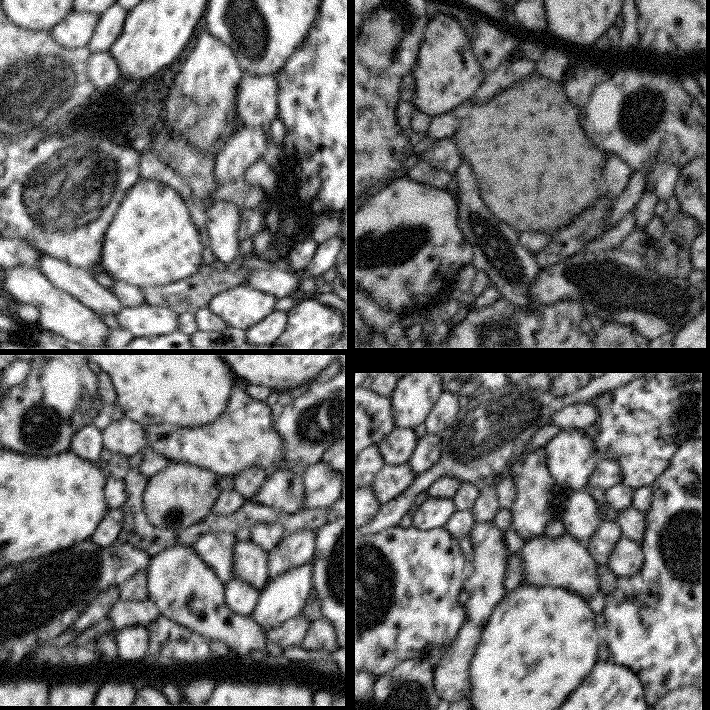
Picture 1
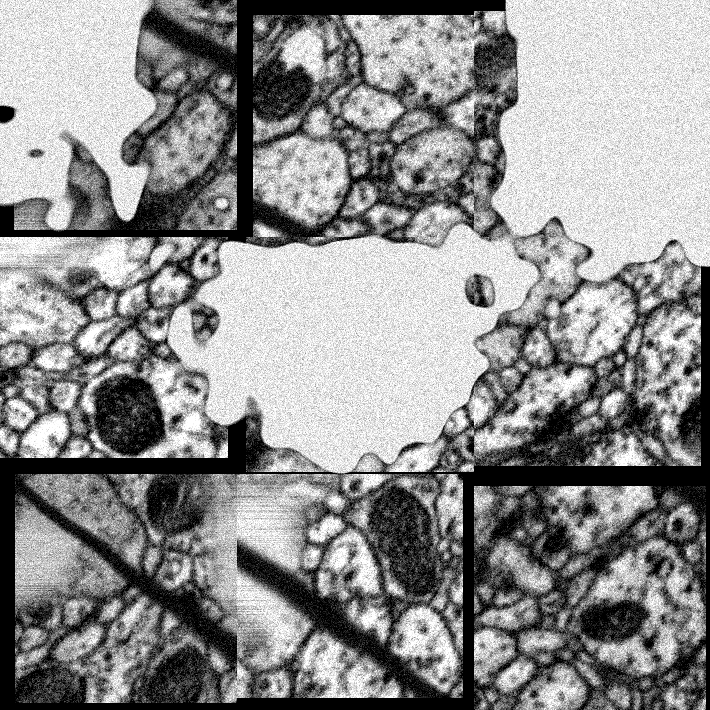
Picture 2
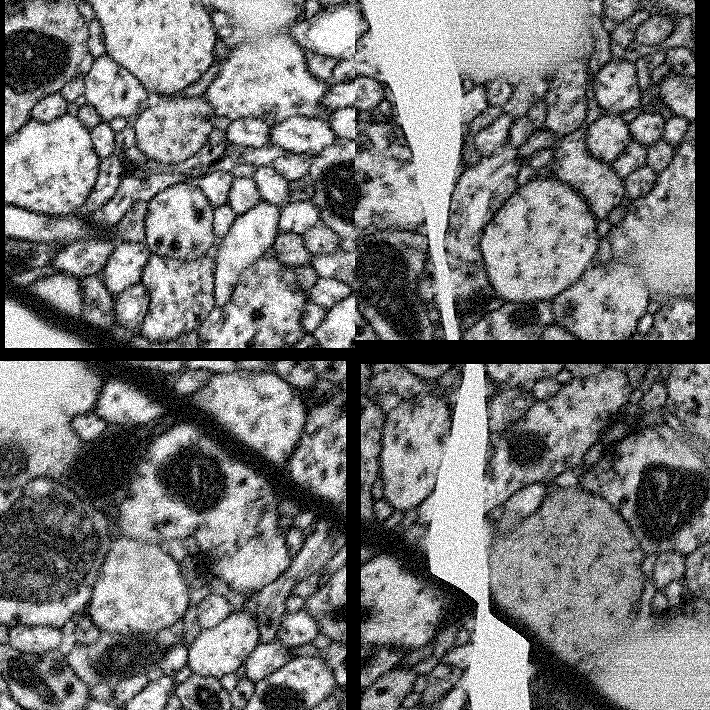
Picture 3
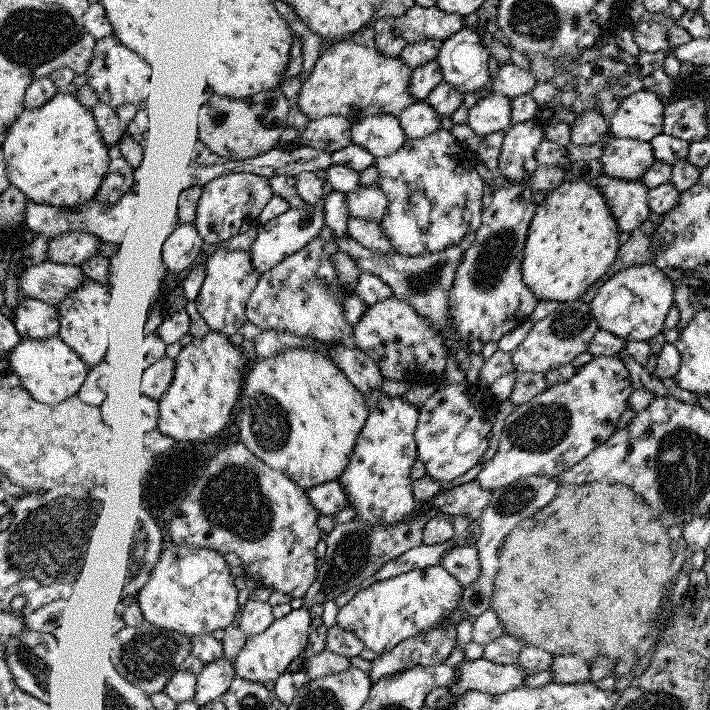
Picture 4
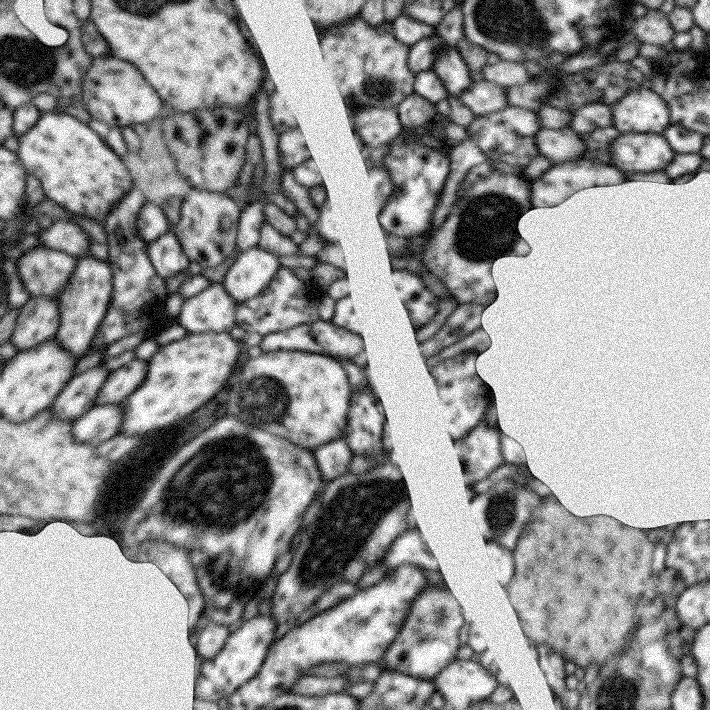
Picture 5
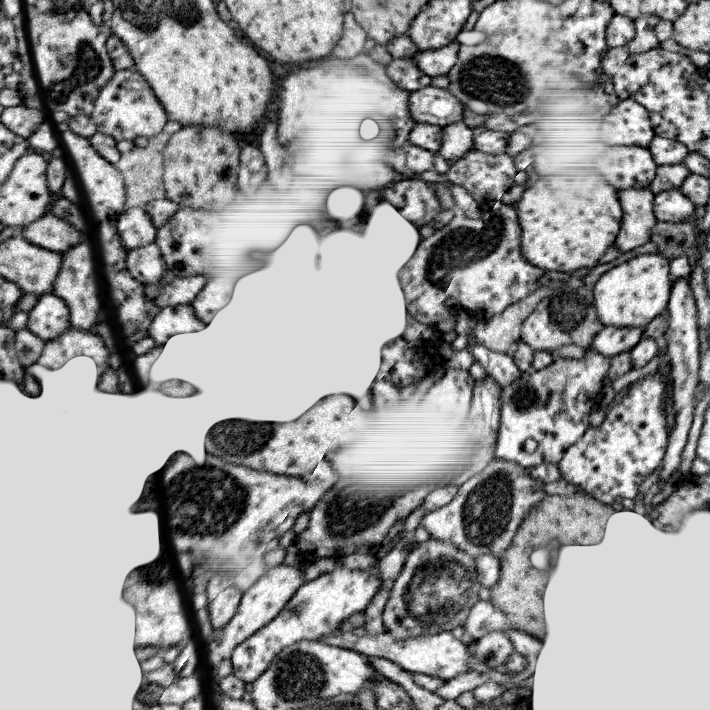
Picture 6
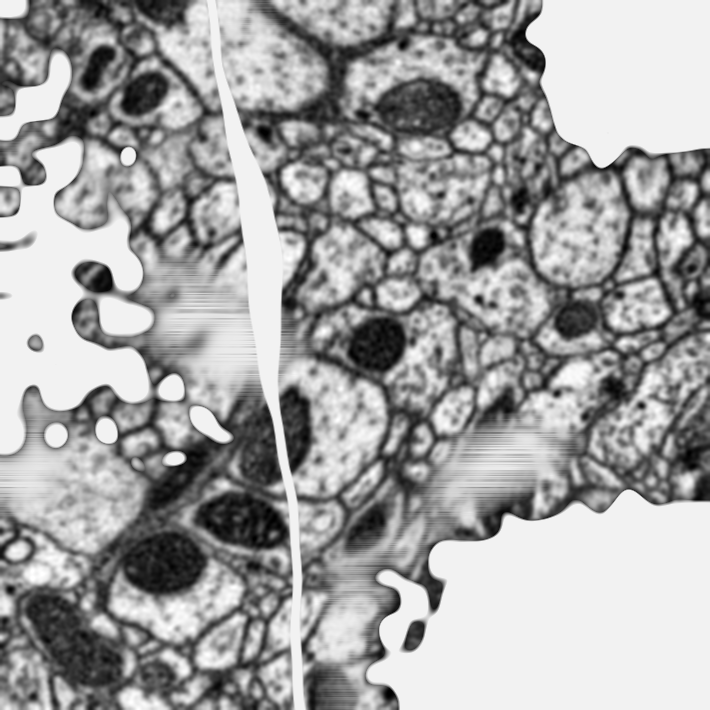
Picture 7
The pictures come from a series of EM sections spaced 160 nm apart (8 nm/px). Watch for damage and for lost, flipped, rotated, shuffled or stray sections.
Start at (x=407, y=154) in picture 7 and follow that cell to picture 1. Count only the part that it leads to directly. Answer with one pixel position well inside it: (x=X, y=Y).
(x=284, y=490)

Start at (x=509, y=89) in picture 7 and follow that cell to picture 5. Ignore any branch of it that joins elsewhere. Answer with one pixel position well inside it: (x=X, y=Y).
(x=421, y=57)

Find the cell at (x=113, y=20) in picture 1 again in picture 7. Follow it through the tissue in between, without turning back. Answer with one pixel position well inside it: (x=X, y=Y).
(x=144, y=442)

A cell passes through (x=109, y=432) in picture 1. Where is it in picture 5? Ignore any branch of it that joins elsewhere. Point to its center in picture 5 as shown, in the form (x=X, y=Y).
(x=117, y=93)

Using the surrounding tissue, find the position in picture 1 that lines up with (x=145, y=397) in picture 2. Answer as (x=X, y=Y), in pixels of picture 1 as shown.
(x=382, y=570)

